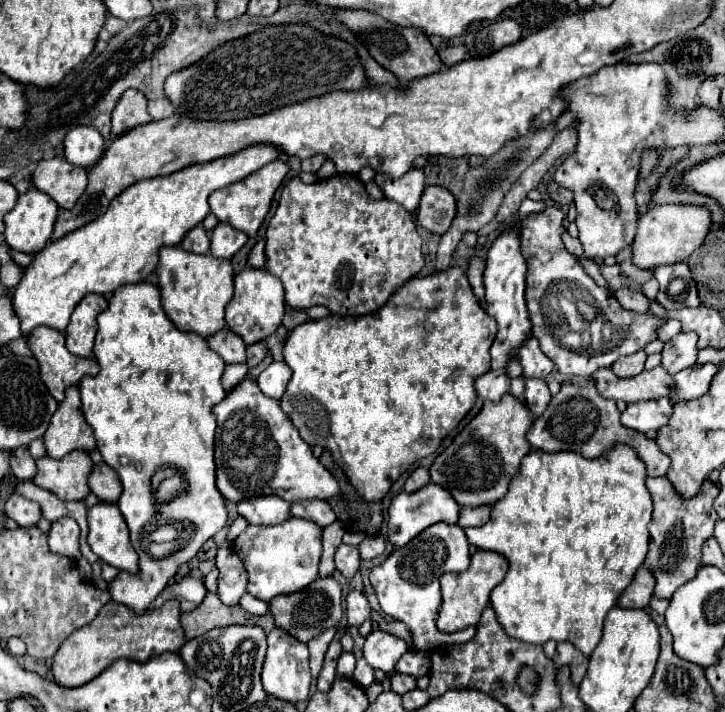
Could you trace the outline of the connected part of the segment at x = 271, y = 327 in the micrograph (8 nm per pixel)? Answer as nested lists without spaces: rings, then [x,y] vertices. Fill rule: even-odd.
[[[245,268],[235,276],[235,296],[227,304],[225,320],[227,328],[235,332],[239,338],[243,338],[245,344],[255,344],[271,336],[285,314],[285,298],[283,298],[283,286],[279,278],[271,276],[267,270],[257,270],[257,268]]]

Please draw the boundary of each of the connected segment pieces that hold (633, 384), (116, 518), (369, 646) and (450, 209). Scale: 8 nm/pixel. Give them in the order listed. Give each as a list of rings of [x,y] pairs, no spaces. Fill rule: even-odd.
[[[657,366],[653,370],[643,370],[643,374],[637,374],[635,378],[619,378],[609,368],[597,370],[595,374],[597,388],[605,398],[613,400],[625,400],[625,402],[637,402],[637,400],[657,400],[661,396],[671,398],[671,388],[675,388],[673,378],[663,370],[663,366]]]
[[[99,502],[89,508],[89,546],[109,566],[139,572],[139,556],[129,542],[129,528],[117,504]]]
[[[381,628],[373,630],[367,638],[365,638],[365,646],[363,646],[363,656],[365,660],[375,668],[375,670],[383,670],[385,674],[391,674],[395,670],[397,660],[407,652],[407,644],[405,640],[397,638],[395,634],[389,634]]]
[[[441,186],[425,188],[417,208],[417,222],[433,234],[445,234],[455,218],[455,198]]]

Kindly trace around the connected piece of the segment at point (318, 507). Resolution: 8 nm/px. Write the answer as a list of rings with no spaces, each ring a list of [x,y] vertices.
[[[311,500],[311,502],[295,502],[291,504],[291,514],[297,518],[305,518],[315,522],[321,528],[327,528],[329,524],[333,524],[337,520],[337,516],[333,514],[333,510],[329,508],[327,502],[323,500]]]

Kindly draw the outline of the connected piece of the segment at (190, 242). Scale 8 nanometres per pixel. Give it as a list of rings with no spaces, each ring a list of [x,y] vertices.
[[[199,224],[195,226],[181,242],[181,248],[187,250],[187,252],[193,252],[193,254],[209,254],[209,232]]]

